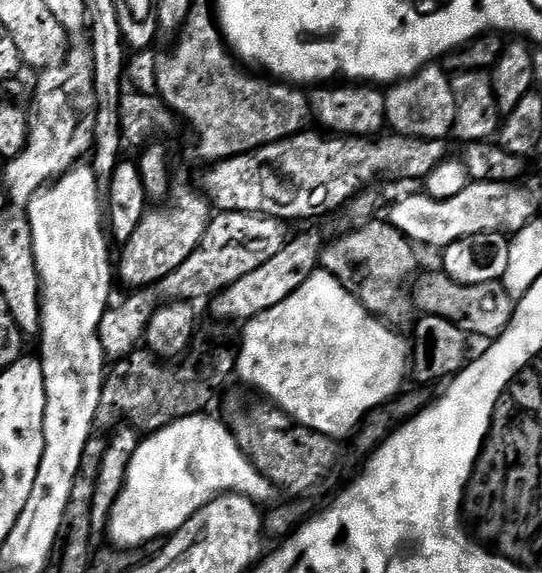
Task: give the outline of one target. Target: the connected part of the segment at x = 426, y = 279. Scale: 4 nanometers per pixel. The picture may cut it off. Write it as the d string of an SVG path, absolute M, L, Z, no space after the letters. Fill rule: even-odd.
M440 269L423 274L411 286L413 305L422 315L434 314L443 320L451 320L451 324L458 326L466 336L478 334L484 340L497 338L509 327L509 322L513 319L515 299L507 292L504 281L459 284Z

